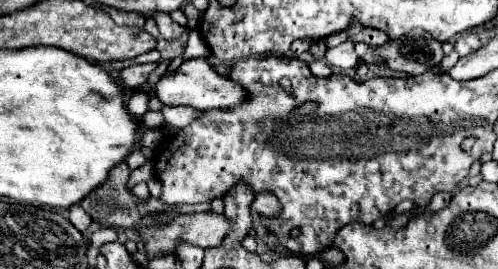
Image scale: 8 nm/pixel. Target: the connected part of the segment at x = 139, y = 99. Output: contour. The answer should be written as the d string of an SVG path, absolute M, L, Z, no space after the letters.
M144 92L132 94L132 98L130 98L130 102L128 102L128 110L130 110L130 114L142 120L144 114L148 112L148 100L150 100L150 98L148 98Z

